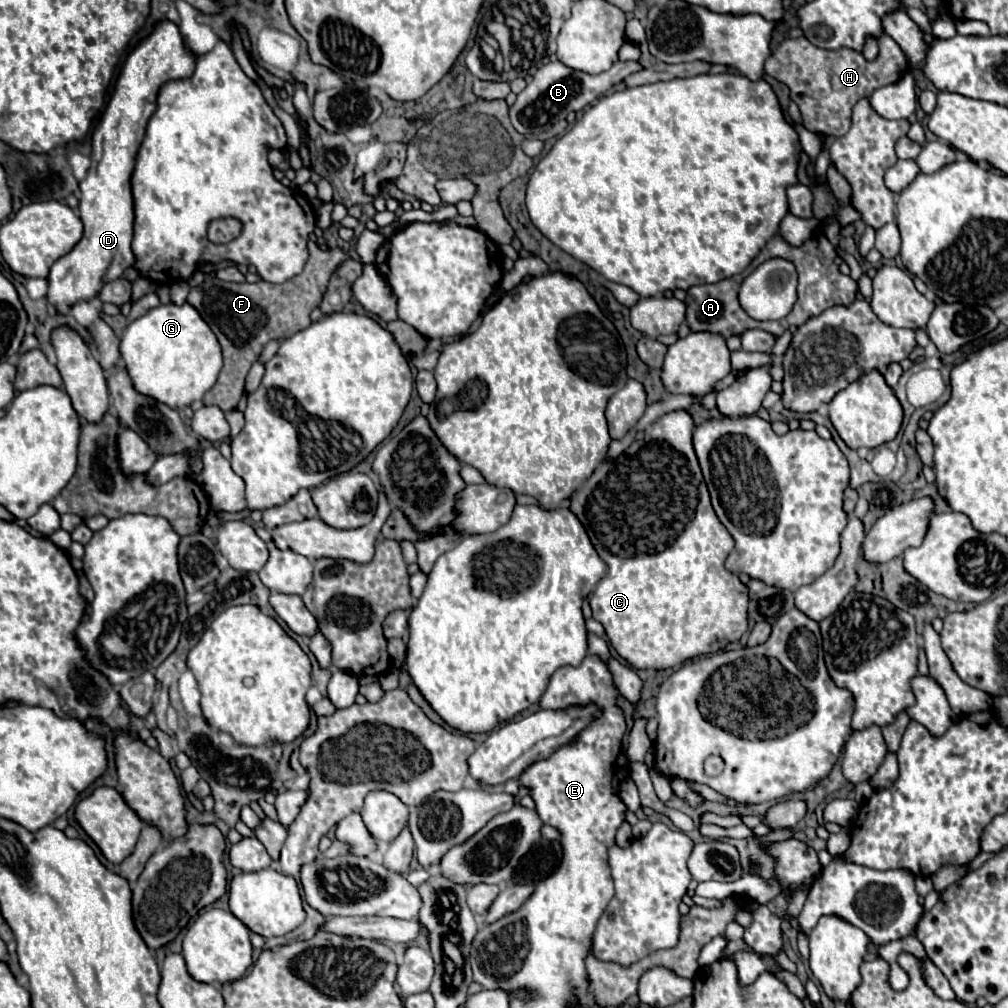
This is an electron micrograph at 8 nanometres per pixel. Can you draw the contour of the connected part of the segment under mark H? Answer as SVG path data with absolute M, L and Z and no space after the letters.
M883 34L879 38L879 56L877 60L873 62L865 62L863 54L855 52L855 50L847 50L847 48L841 48L841 50L825 50L825 48L817 48L813 46L805 36L801 38L789 38L789 40L783 40L777 50L767 58L765 62L765 72L777 80L781 80L789 90L791 90L791 100L799 106L801 110L801 116L803 116L803 126L815 134L833 134L833 136L843 136L849 126L851 126L851 108L855 106L857 100L865 98L865 96L871 96L873 90L881 88L881 86L887 86L887 84L893 84L897 82L909 68L909 62L907 62L907 56L903 54L903 50L899 48L899 44L889 38L887 34Z

